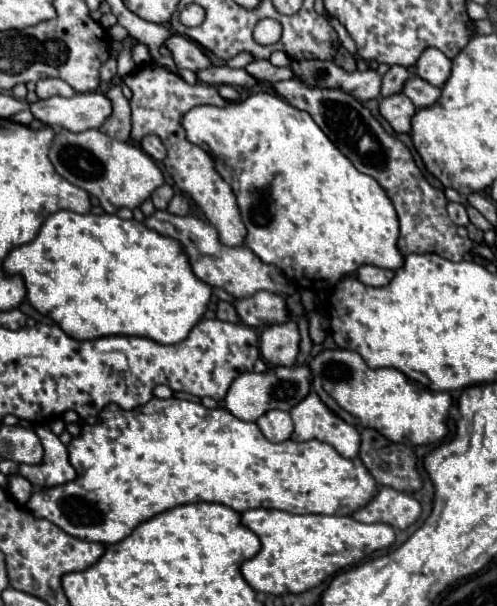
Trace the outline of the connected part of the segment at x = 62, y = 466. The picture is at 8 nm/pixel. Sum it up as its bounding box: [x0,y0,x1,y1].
[18,425,76,487]

